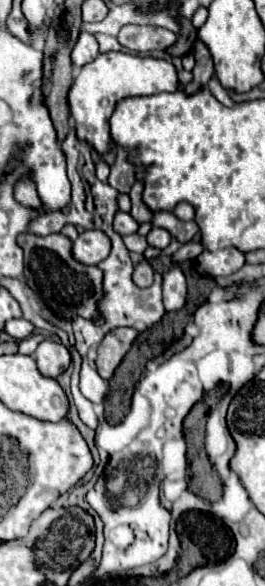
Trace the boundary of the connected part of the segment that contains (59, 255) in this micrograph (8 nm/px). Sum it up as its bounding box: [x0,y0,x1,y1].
[18,232,102,324]

